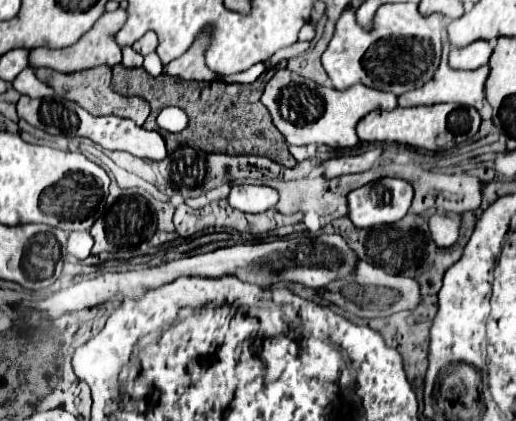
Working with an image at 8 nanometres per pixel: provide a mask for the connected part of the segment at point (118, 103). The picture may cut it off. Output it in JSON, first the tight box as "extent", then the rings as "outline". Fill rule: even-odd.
{"extent":[36,65,150,125],"outline":[[[100,65],[100,67],[78,71],[78,73],[58,73],[54,69],[40,67],[36,71],[36,77],[40,81],[48,83],[60,97],[78,103],[92,115],[112,115],[114,113],[116,117],[126,117],[126,119],[132,119],[136,125],[144,125],[144,121],[150,113],[150,105],[144,103],[142,99],[138,101],[136,97],[116,97],[116,93],[112,91],[112,67],[110,65]]]}

